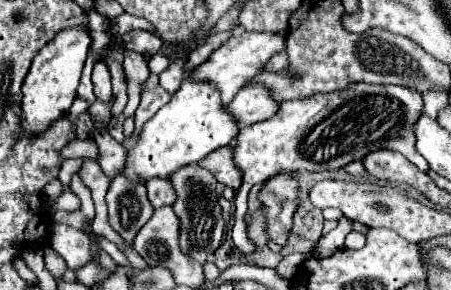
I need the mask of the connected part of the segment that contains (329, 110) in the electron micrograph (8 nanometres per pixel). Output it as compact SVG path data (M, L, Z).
M356 82L332 94L314 94L310 98L282 102L270 120L244 126L238 132L234 162L244 172L244 178L234 198L234 216L244 218L248 190L274 174L336 170L354 160L362 160L374 150L396 150L426 172L428 162L414 146L414 120L420 118L422 108L422 96L410 88L374 86L366 82Z

